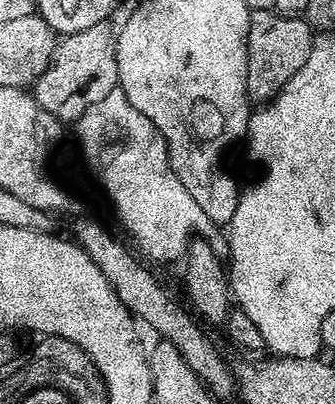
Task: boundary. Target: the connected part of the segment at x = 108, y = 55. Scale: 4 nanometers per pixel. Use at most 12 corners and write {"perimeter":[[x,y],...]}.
{"perimeter":[[116,28],[62,36],[34,101],[77,122],[118,87]]}

